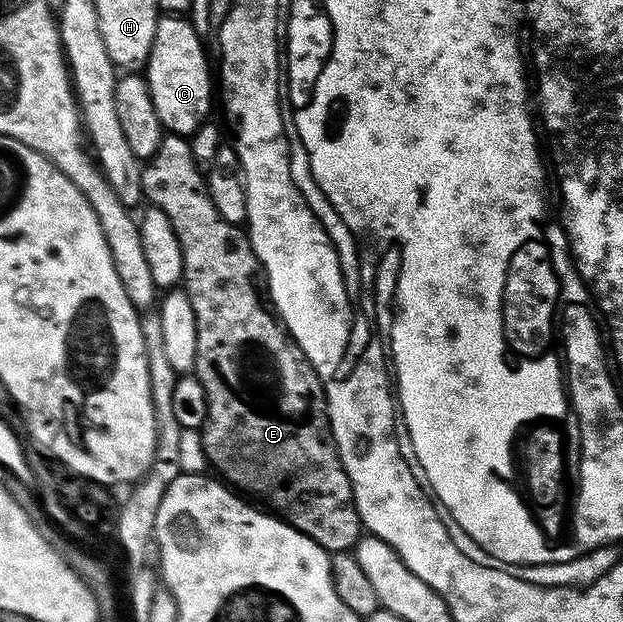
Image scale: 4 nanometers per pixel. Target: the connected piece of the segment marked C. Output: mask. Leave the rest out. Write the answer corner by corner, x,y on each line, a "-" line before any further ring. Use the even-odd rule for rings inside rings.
159,17
150,59
144,67
144,77
163,131
189,136
211,117
212,66
206,63
206,50
202,46
205,46
203,39
199,38
198,29
189,17

